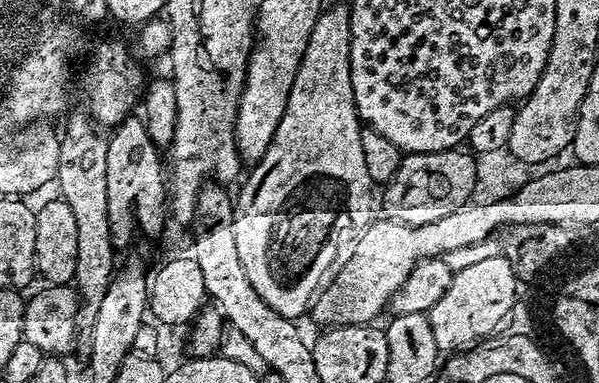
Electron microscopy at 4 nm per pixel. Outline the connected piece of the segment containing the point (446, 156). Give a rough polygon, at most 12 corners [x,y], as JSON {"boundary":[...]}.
{"boundary":[[454,148],[405,154],[384,217],[422,226],[473,197],[477,163]]}

